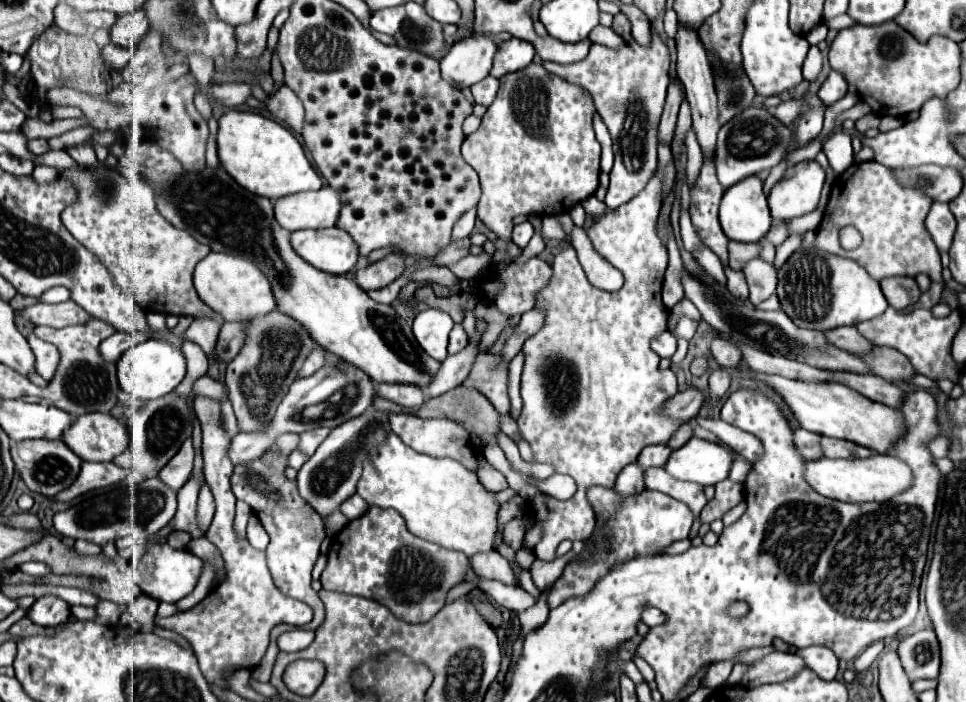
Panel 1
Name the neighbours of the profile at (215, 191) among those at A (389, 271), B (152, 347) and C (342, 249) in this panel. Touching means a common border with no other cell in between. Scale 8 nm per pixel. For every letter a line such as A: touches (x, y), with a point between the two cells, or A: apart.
A: touches (358, 285)
B: apart
C: touches (309, 262)

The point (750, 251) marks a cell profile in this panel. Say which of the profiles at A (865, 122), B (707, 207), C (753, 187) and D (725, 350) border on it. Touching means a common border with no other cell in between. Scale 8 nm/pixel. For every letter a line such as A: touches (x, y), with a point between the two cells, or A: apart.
A: apart
B: touches (727, 252)
C: touches (743, 242)
D: apart

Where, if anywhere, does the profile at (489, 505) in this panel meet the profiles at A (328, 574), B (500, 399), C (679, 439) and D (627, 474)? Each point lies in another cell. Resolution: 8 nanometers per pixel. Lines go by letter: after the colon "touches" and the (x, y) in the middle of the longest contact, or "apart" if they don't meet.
A: touches (419, 536)
B: apart
C: apart
D: apart

